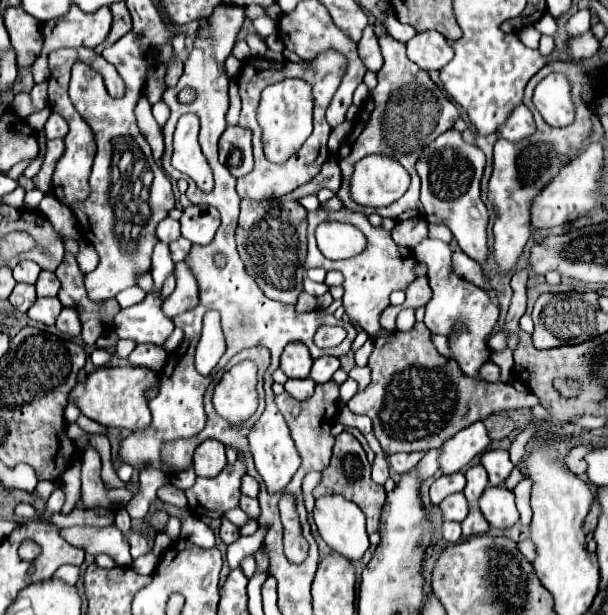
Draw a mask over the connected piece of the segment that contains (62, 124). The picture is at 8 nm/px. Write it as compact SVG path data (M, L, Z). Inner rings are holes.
M52 112L45 124L45 134L51 138L63 138L67 134L67 122L55 112Z

